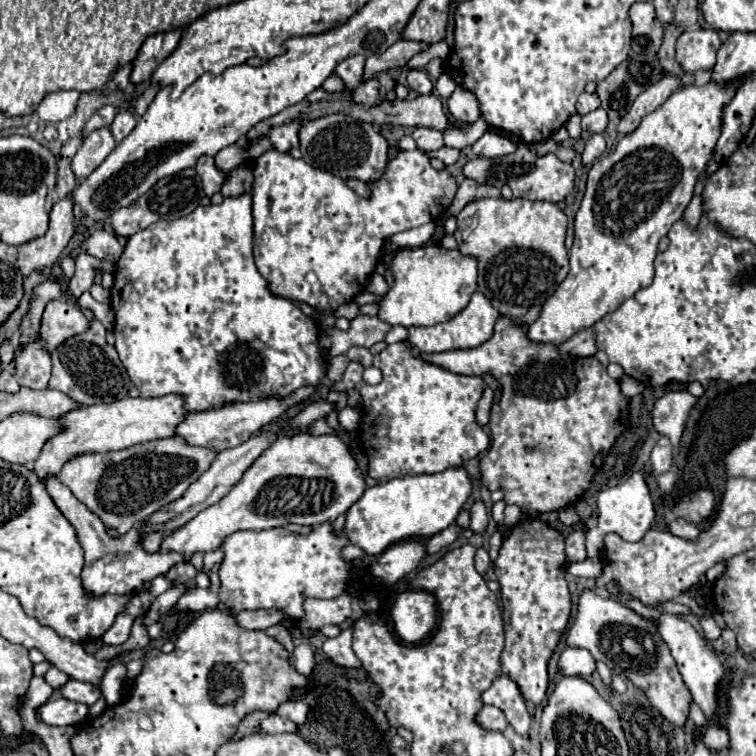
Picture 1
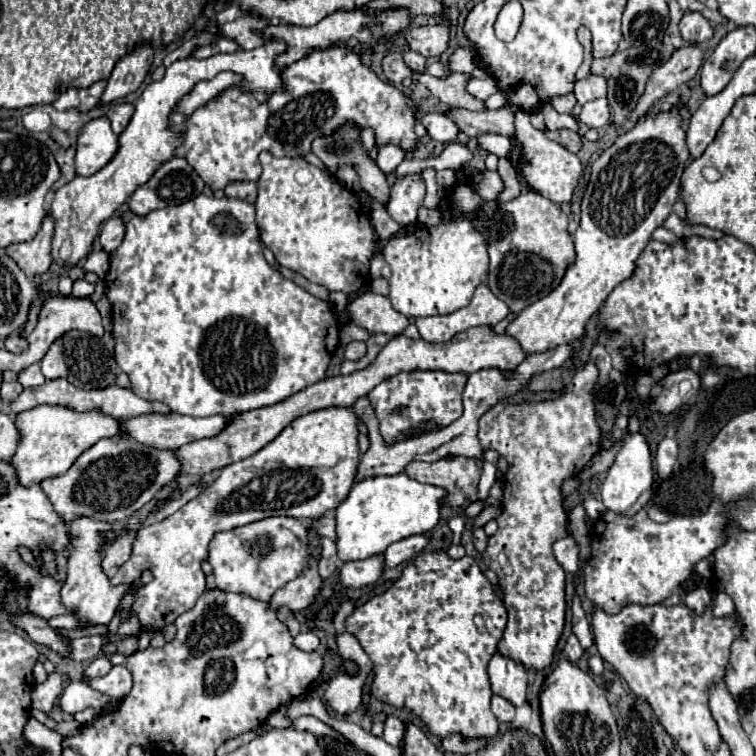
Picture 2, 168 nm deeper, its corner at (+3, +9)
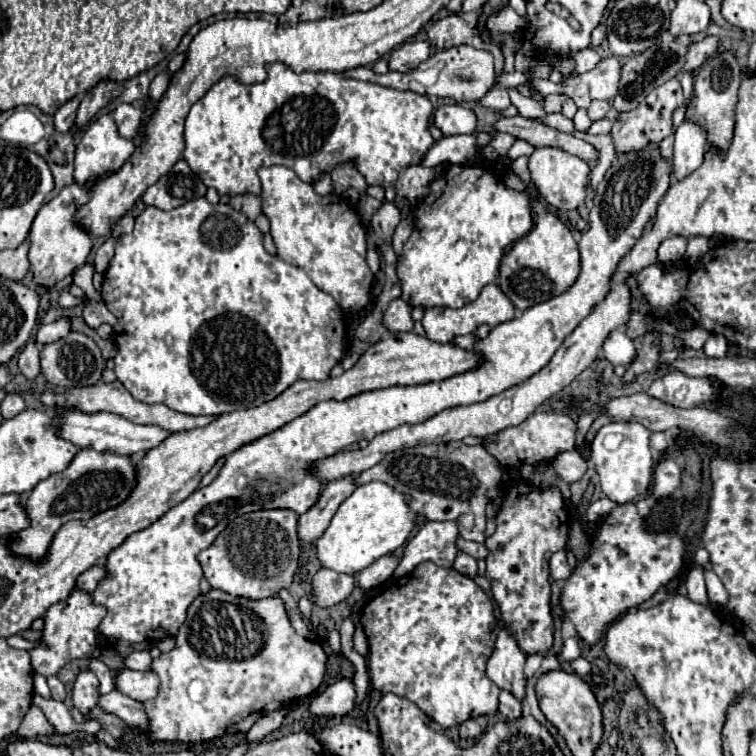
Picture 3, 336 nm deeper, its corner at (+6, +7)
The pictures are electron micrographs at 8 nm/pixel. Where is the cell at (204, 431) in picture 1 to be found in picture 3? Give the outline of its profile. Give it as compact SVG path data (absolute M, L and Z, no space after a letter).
M66 410L62 416L56 416L56 420L62 424L60 436L64 440L70 440L78 448L92 446L98 452L112 452L112 454L128 454L128 456L144 456L148 450L162 444L172 432L158 428L154 424L134 424L118 414L110 412L96 412L96 414L84 414L80 410Z

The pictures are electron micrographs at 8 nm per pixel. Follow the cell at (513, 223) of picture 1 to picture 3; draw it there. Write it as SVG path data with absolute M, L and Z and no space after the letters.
M540 212L534 218L532 230L516 240L500 262L498 288L510 298L518 314L526 308L546 302L568 290L580 272L580 256L570 228L552 212Z

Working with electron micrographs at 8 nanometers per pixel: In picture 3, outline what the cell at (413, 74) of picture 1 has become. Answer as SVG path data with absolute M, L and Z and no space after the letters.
M412 40L412 42L404 42L392 50L388 66L390 66L390 70L396 70L396 72L410 72L410 70L418 68L418 64L422 64L422 60L428 60L428 56L430 56L430 44Z

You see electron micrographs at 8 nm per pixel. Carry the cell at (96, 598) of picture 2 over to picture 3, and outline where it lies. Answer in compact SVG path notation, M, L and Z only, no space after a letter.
M74 588L66 600L48 608L48 612L44 616L44 630L42 630L44 646L34 648L30 652L32 670L42 676L52 676L72 658L90 658L96 648L96 640L94 640L96 628L100 626L104 616L106 616L106 608L94 604L90 592L86 592L82 588Z

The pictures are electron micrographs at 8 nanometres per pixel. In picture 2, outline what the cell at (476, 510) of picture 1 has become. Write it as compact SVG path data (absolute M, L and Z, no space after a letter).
M437 550L437 552L419 554L403 570L401 578L387 592L383 592L379 596L373 596L363 606L355 608L355 612L347 618L347 632L355 634L359 638L363 650L373 660L373 674L375 674L373 684L371 684L371 694L373 696L377 696L383 702L389 702L391 706L413 710L425 722L425 726L429 728L429 732L435 734L435 736L439 736L439 738L445 738L445 736L449 736L453 732L459 732L465 738L493 738L493 736L499 734L499 722L497 722L495 714L489 708L493 692L491 692L491 684L489 684L489 676L487 676L487 664L489 664L491 656L497 652L497 644L501 640L501 634L505 630L505 624L507 624L507 610L505 610L503 602L497 598L491 582L483 576L483 572L479 570L479 566L475 564L475 560L473 558L467 558L467 556L461 558L461 560L451 560L445 550Z

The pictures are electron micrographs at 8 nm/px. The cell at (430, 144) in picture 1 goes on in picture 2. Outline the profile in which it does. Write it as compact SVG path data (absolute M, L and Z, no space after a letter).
M431 112L427 116L421 118L423 126L427 128L429 136L437 142L443 142L443 144L449 144L453 140L457 140L457 134L459 134L459 128L457 124L447 116L447 114L441 114L441 112Z

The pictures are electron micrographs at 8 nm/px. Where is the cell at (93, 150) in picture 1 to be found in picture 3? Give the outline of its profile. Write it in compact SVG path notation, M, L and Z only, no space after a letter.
M104 114L96 118L80 136L76 144L76 158L74 158L74 180L78 184L84 184L90 176L108 176L110 172L116 172L122 168L126 158L134 152L134 142L120 138L116 124L110 114Z

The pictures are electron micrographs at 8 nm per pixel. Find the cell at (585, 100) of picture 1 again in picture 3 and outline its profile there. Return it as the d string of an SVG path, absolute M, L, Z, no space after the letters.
M616 56L604 58L594 70L570 76L564 82L555 84L549 79L530 79L532 86L542 96L553 93L566 94L576 102L578 108L588 108L592 100L610 100L618 92L620 62Z

